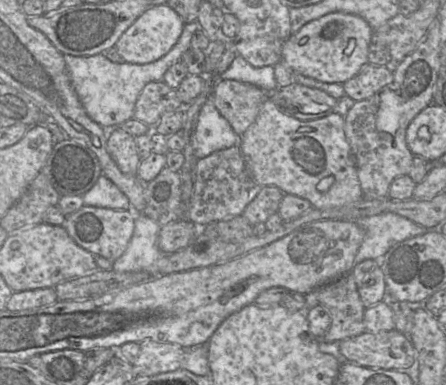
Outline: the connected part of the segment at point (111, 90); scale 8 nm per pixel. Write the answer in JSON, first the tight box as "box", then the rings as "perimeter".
{"box":[64,21,202,128],"perimeter":[[[197,21],[185,24],[173,48],[160,59],[147,64],[114,63],[103,54],[64,55],[72,85],[87,115],[104,128],[116,128],[125,121],[133,119],[135,104],[144,86],[150,82],[163,80],[168,68],[179,61],[182,54],[190,49],[192,35],[198,29],[202,28]]]}

